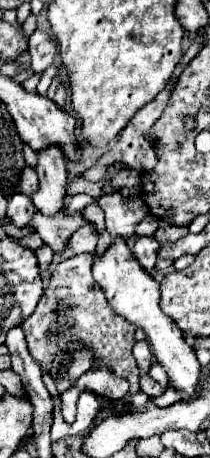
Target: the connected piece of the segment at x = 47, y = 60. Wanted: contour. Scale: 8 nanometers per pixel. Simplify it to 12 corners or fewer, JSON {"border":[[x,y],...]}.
{"border":[[44,30],[30,36],[34,76],[22,82],[36,92],[42,72],[56,58],[56,42]]}

